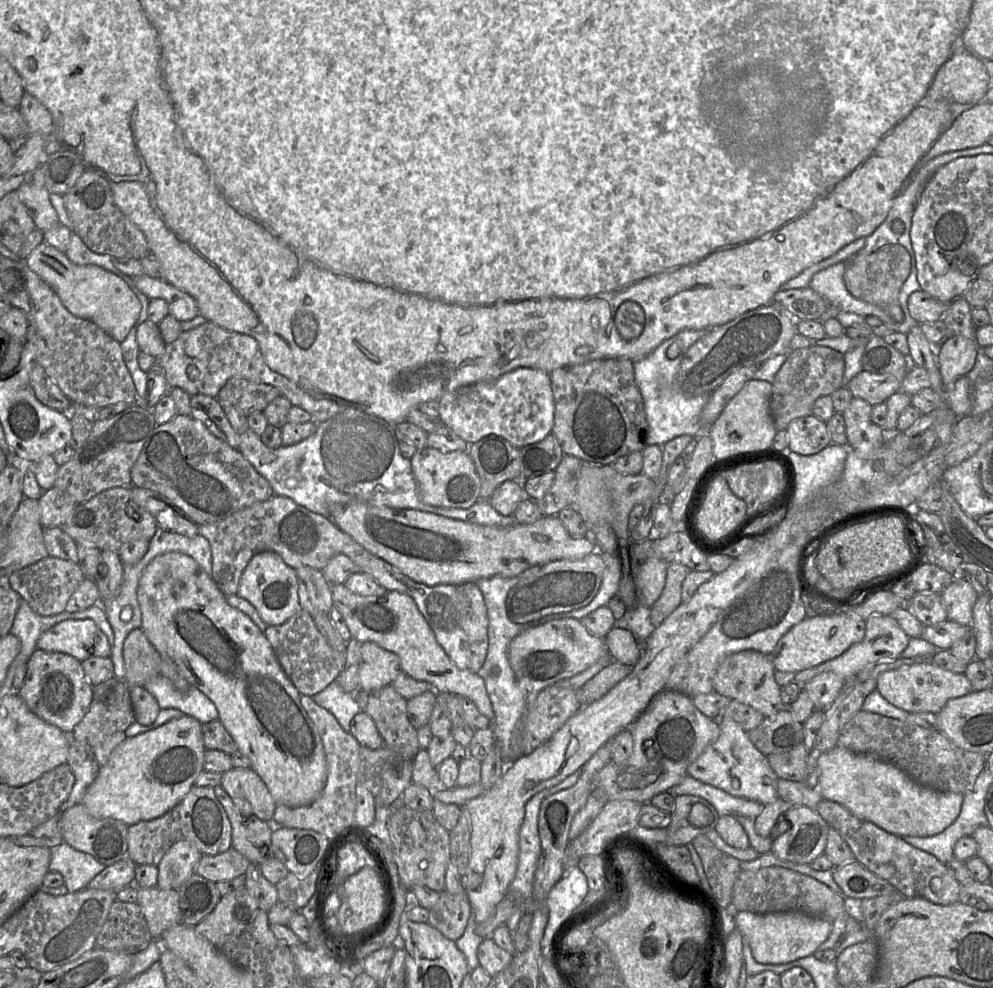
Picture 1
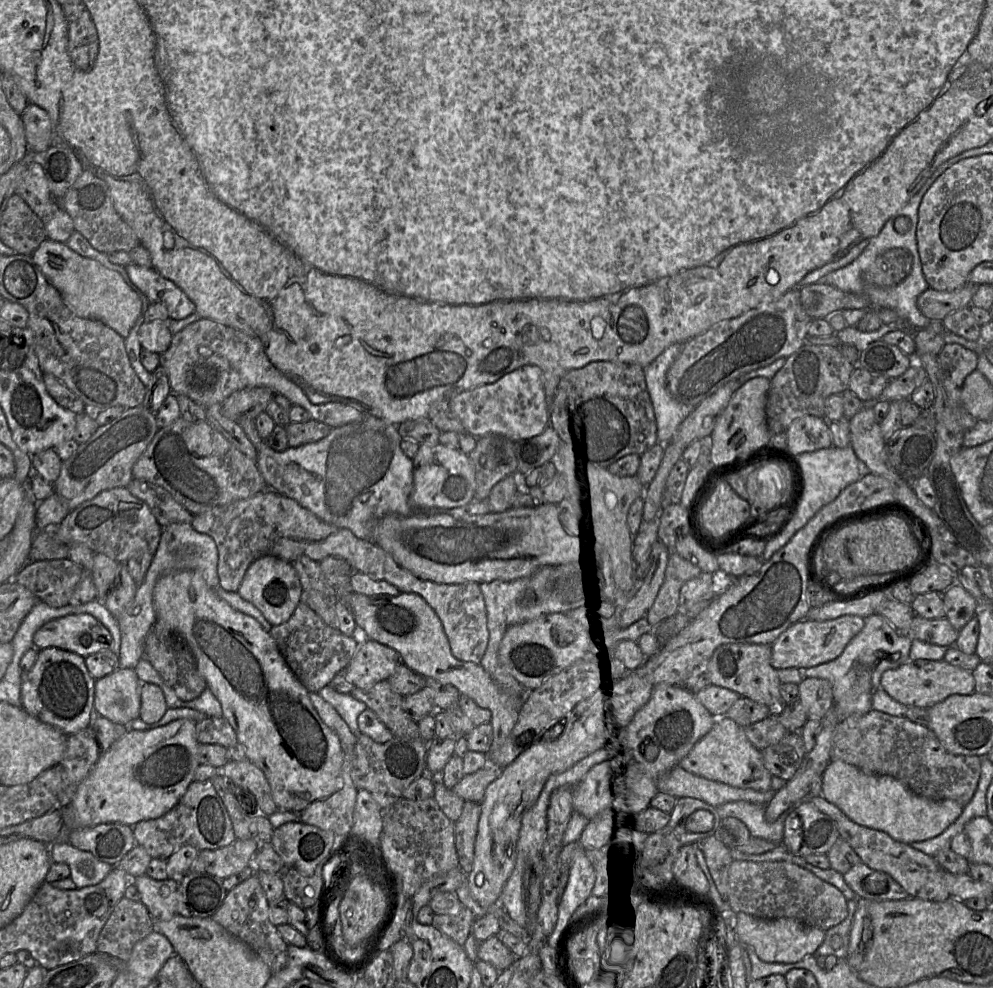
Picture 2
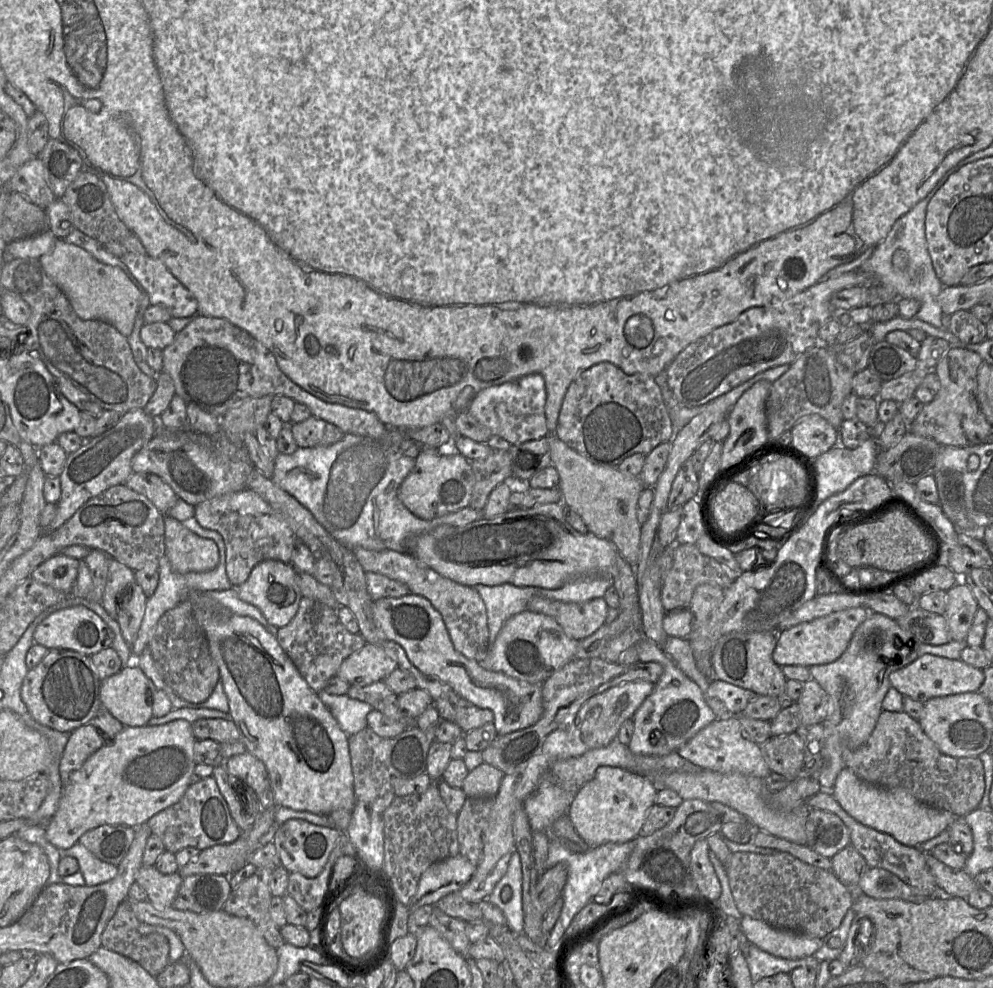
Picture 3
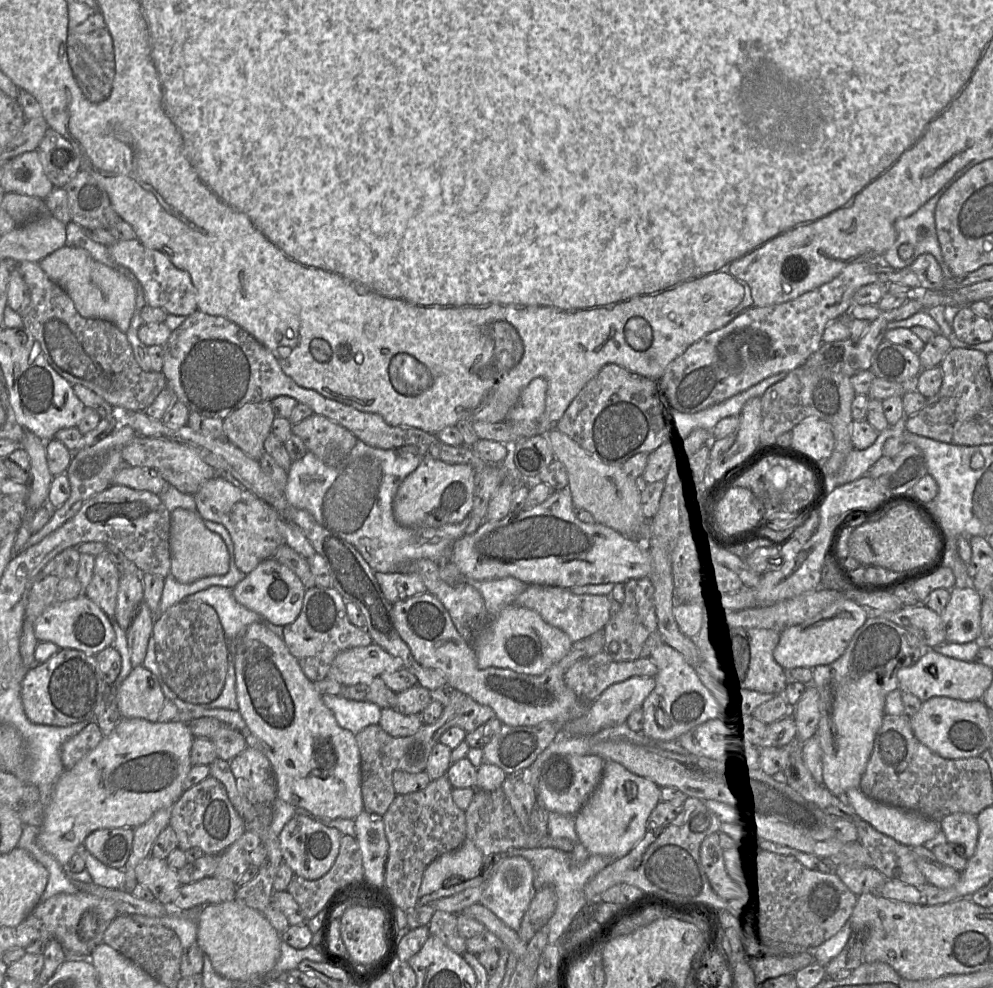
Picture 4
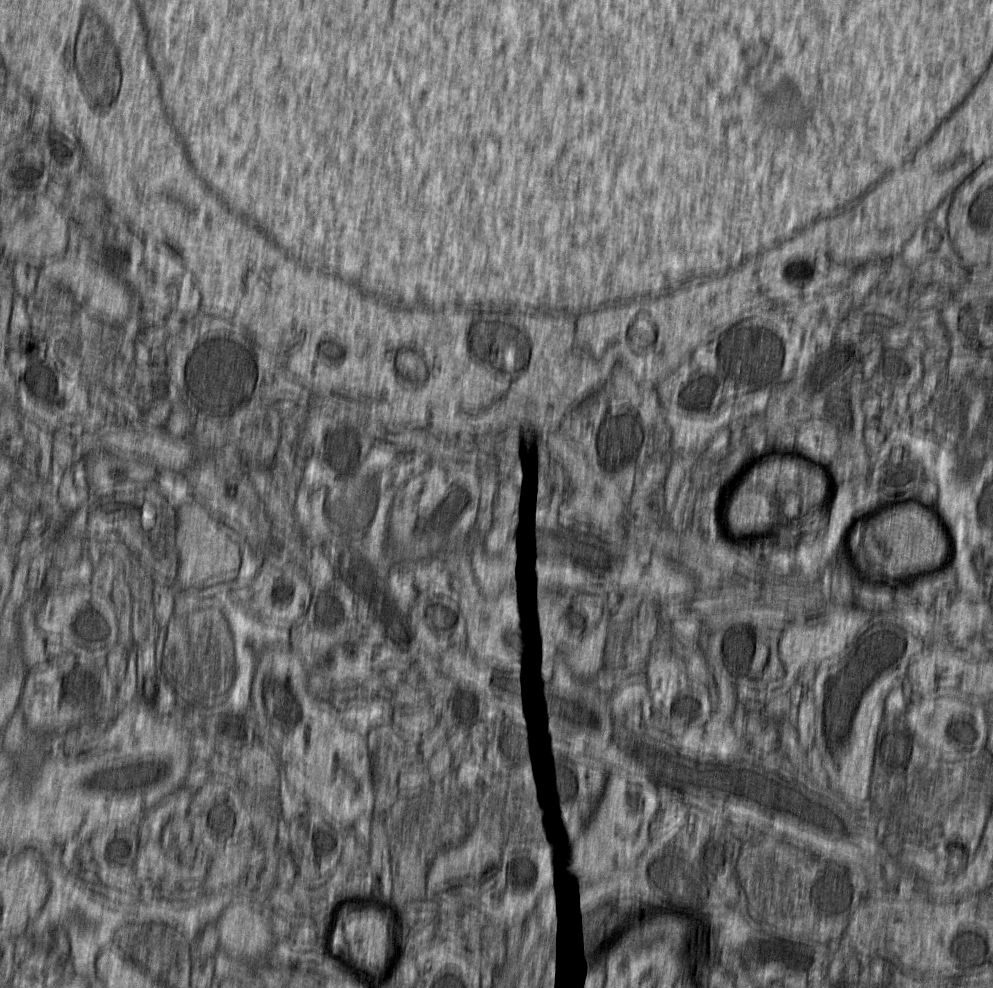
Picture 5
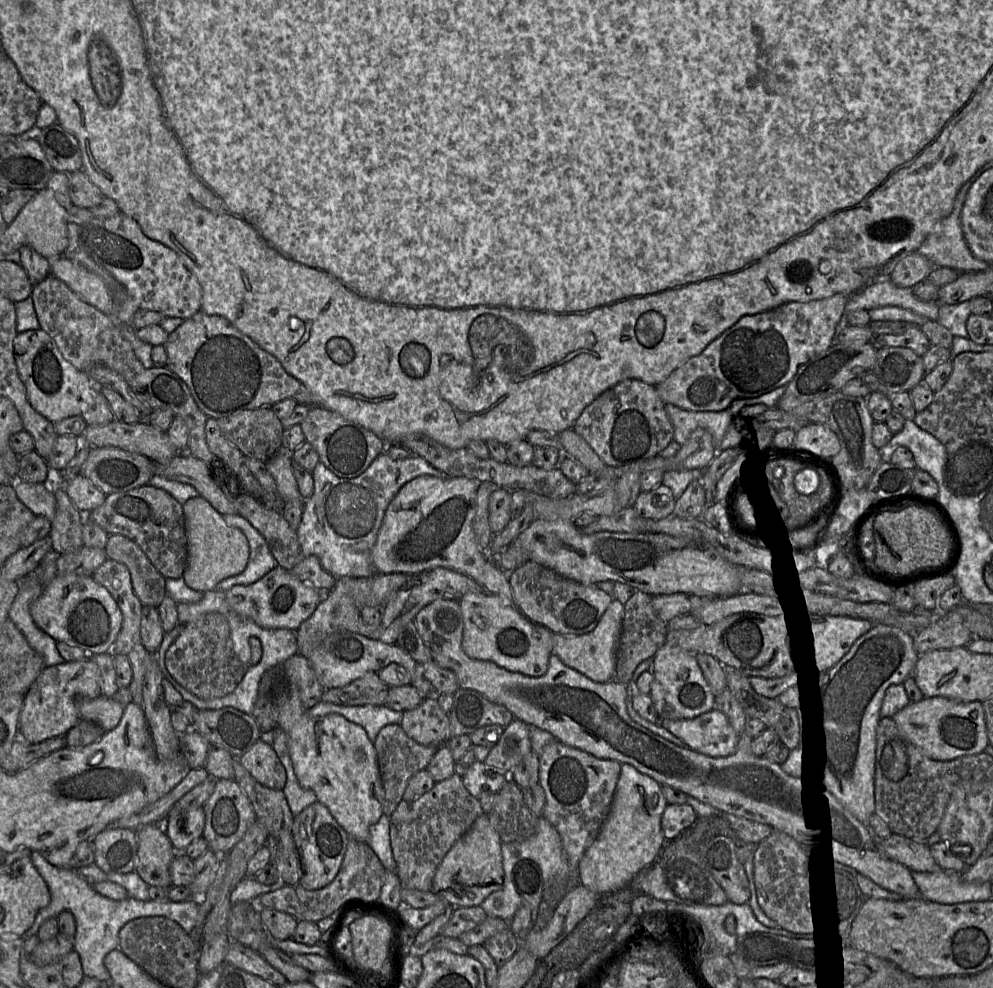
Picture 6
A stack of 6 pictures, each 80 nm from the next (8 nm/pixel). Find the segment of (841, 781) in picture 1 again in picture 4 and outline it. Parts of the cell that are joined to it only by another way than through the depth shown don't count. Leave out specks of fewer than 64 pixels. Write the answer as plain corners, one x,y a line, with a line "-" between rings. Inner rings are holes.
860,788
847,790
843,798
863,821
908,847
923,845
941,832
938,821
872,800

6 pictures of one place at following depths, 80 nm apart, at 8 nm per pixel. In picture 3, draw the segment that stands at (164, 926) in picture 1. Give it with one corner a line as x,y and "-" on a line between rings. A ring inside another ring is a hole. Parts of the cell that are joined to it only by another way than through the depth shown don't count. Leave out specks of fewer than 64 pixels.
141,866
135,877
135,883
145,890
148,901
157,909
172,907
182,881
179,872
162,874
155,866

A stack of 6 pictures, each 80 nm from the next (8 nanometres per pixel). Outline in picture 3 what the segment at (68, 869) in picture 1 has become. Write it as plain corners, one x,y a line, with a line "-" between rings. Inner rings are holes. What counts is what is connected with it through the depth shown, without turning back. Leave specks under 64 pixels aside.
76,843
66,850
60,850
61,857
71,856
79,863
85,886
97,886
113,879
118,872
117,866
103,862
84,846

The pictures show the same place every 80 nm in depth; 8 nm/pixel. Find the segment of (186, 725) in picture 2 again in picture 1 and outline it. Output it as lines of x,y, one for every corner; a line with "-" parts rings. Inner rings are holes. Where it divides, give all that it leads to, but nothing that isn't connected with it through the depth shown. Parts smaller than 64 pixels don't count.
183,715
134,737
126,737
110,754
107,763
99,768
92,785
83,797
91,816
97,819
115,819
127,826
152,820
175,807
190,791
203,770
204,752
202,724
192,716

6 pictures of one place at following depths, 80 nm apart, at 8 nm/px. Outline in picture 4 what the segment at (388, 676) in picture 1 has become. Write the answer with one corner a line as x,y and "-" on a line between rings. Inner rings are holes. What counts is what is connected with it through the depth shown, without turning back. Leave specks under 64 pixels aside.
371,643
340,651
333,659
327,677
342,686
351,686
369,683
383,673
402,668
400,658

